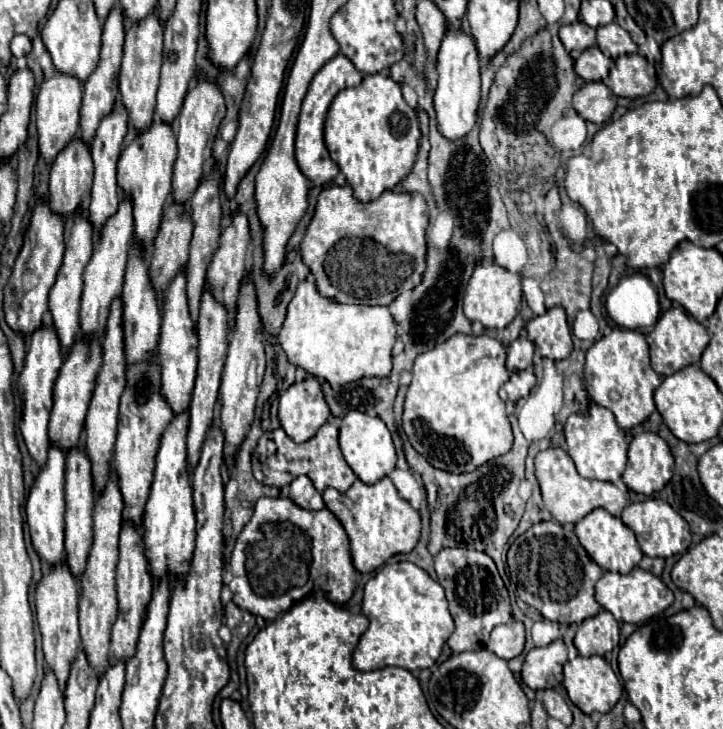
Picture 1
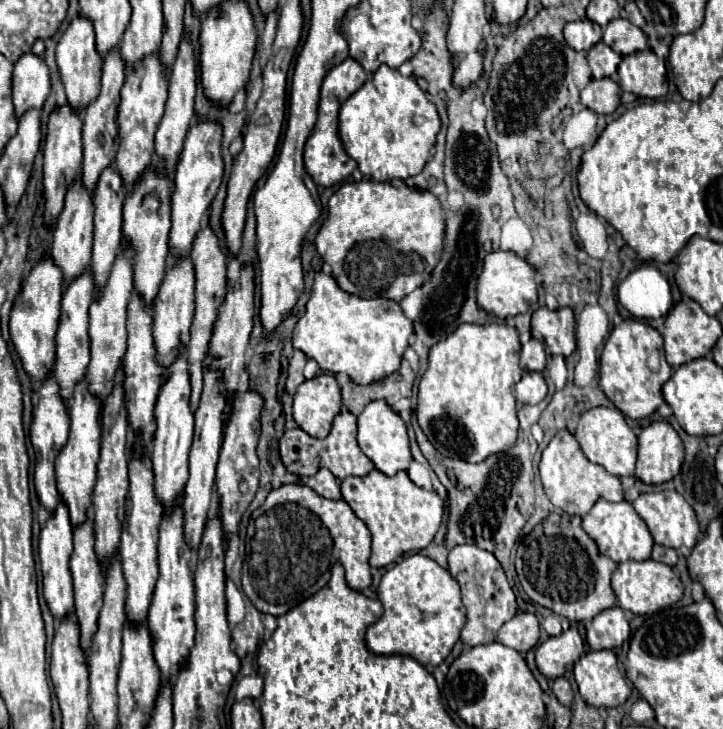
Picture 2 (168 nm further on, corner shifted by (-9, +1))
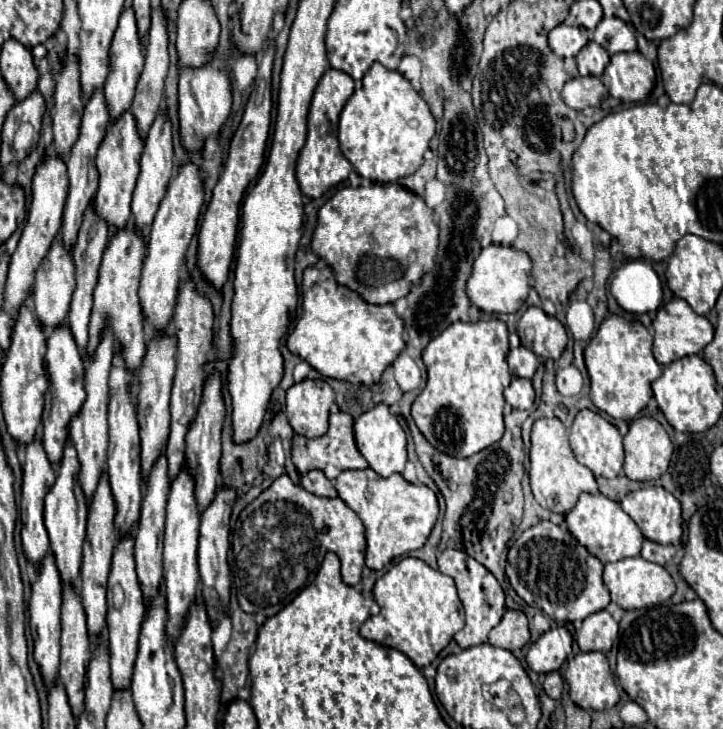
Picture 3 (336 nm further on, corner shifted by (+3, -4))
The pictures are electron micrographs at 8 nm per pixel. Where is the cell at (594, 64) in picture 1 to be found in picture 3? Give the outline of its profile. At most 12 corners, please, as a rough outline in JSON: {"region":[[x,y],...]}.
{"region":[[588,42],[576,56],[582,76],[602,76],[608,52]]}

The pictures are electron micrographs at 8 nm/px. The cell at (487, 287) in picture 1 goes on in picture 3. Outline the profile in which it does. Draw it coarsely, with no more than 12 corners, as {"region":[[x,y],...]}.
{"region":[[490,244],[466,284],[474,306],[518,312],[528,298],[532,260]]}

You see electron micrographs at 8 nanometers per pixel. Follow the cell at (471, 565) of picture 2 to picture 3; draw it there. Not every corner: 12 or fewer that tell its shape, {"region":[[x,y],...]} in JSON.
{"region":[[462,550],[438,570],[454,578],[466,610],[460,648],[484,644],[506,612],[502,586]]}

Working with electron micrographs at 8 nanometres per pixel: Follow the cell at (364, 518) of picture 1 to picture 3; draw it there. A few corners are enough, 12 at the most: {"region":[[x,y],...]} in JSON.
{"region":[[346,470],[336,490],[366,526],[366,566],[422,548],[438,498],[402,474]]}

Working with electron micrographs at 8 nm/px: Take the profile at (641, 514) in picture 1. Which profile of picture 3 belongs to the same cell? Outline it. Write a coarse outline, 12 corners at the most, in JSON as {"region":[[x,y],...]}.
{"region":[[662,486],[630,492],[622,510],[658,544],[682,540],[680,502]]}

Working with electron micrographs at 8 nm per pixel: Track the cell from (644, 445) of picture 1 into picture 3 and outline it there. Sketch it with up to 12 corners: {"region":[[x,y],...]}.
{"region":[[640,416],[624,436],[624,474],[656,480],[672,442],[658,420]]}

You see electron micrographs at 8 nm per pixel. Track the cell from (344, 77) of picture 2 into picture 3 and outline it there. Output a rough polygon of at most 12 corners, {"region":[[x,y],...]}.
{"region":[[330,68],[316,86],[296,178],[308,198],[344,182],[340,112],[354,92]]}

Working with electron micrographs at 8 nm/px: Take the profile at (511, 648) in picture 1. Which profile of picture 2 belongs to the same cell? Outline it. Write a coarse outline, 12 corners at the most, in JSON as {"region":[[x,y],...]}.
{"region":[[520,611],[496,641],[520,653],[538,643],[538,619]]}

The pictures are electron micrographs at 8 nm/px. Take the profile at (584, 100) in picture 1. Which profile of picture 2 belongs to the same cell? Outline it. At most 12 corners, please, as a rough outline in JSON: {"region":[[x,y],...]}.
{"region":[[592,79],[580,101],[600,115],[620,105],[620,87],[612,79]]}

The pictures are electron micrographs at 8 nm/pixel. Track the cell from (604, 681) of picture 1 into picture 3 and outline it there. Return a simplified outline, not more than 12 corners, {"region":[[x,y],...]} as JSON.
{"region":[[602,652],[568,660],[564,678],[580,708],[620,700]]}

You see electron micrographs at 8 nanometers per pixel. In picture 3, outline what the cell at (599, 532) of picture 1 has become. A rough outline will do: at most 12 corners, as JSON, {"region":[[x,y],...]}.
{"region":[[582,494],[572,536],[606,562],[640,554],[642,532],[618,502]]}

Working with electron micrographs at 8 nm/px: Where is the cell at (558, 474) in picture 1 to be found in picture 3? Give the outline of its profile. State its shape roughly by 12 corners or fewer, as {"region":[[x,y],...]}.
{"region":[[558,418],[532,426],[530,486],[538,504],[566,514],[596,494]]}

